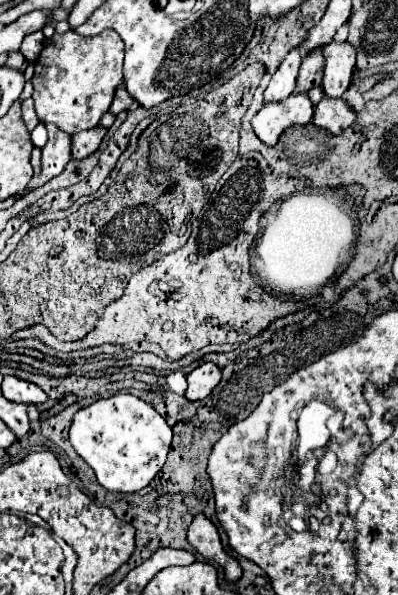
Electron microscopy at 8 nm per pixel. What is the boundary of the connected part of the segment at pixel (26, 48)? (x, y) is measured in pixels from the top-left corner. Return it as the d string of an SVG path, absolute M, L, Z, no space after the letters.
M37 31L27 35L21 44L20 51L24 57L30 61L36 61L42 49L46 45L46 39L42 31Z

